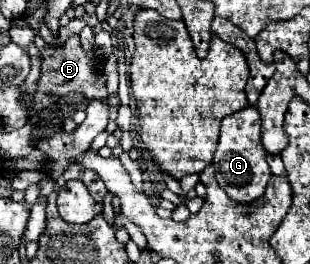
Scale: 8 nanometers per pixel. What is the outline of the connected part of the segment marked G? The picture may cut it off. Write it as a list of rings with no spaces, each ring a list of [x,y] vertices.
[[[245,107],[221,121],[221,137],[217,143],[213,167],[217,183],[233,201],[253,203],[265,193],[267,181],[271,179],[271,171],[265,157],[267,151],[261,145],[261,117],[255,107]]]

